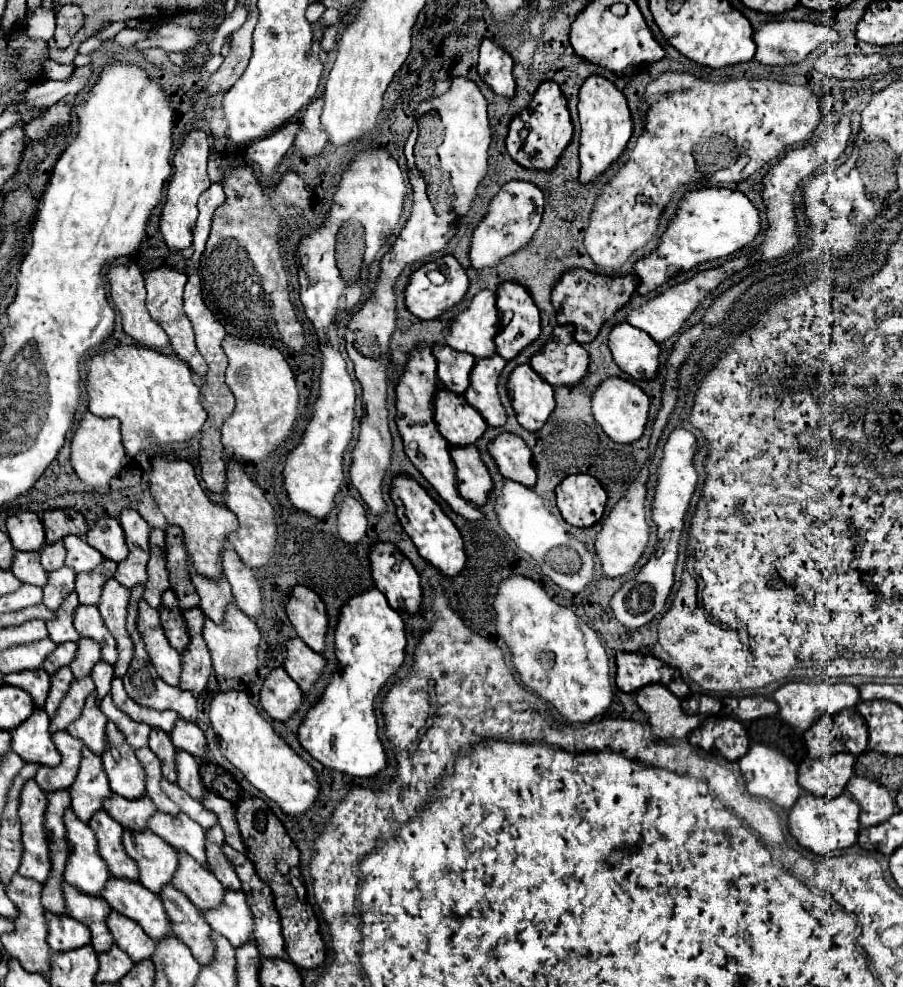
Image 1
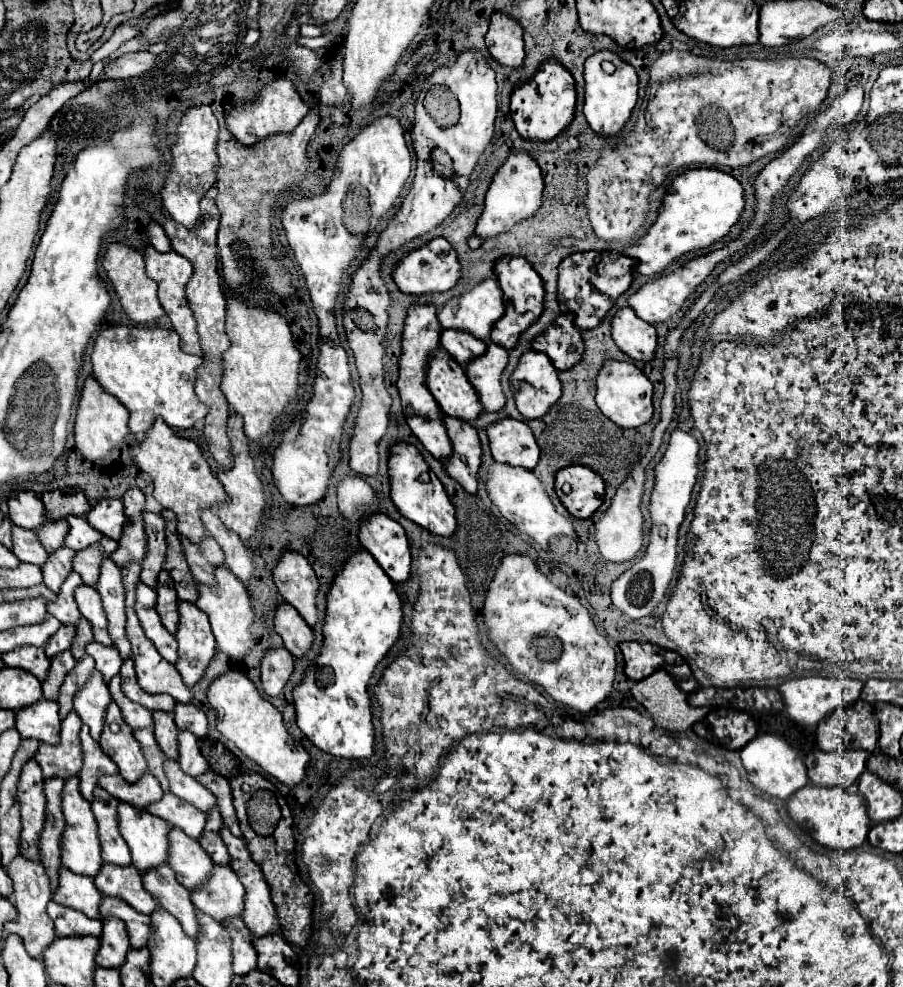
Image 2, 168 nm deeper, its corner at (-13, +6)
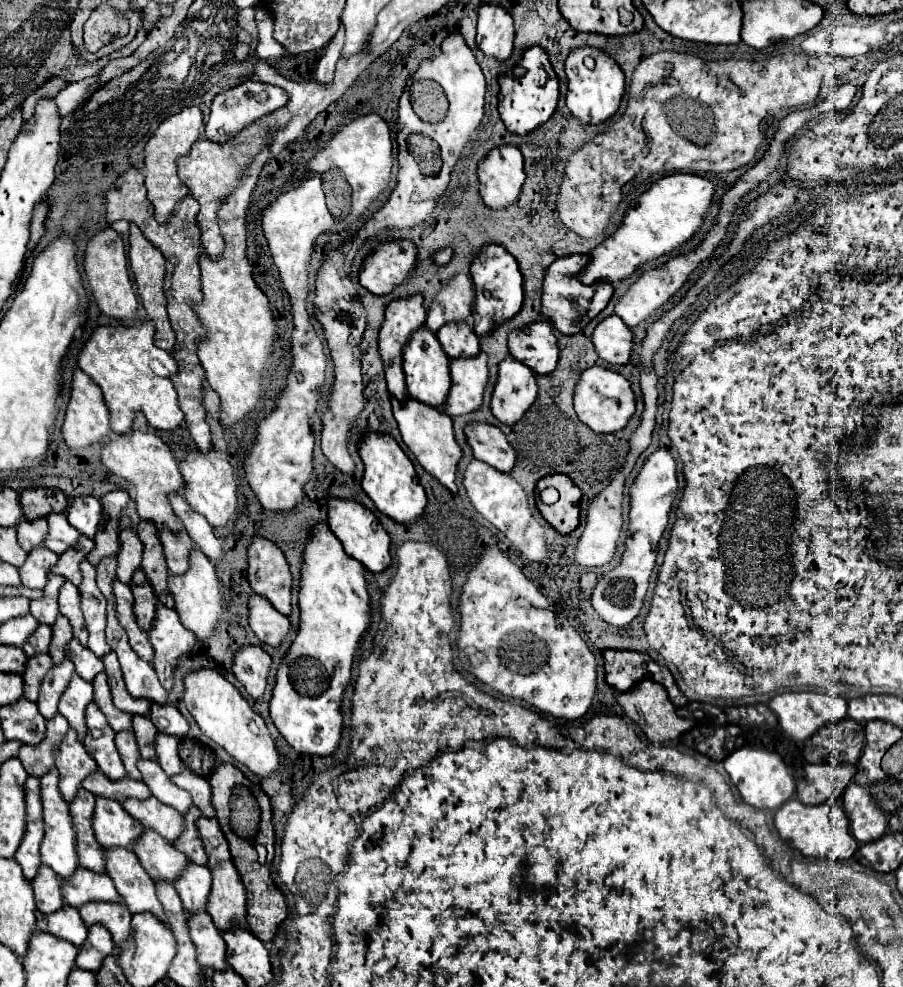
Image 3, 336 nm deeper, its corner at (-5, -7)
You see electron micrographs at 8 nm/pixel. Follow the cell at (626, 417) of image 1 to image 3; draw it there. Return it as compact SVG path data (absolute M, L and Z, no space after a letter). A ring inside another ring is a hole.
M592 366L592 368L586 368L582 372L580 382L576 384L574 410L578 412L578 418L586 426L590 426L594 432L612 434L612 432L618 432L618 430L626 428L626 424L634 416L636 396L632 392L630 382L622 374L612 372L612 370L604 368L604 366Z

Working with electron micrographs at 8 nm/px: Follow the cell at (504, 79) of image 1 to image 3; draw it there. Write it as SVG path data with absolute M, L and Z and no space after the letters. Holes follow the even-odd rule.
M482 4L478 12L478 36L476 36L478 48L486 56L504 62L512 56L512 42L514 42L512 16L500 6Z

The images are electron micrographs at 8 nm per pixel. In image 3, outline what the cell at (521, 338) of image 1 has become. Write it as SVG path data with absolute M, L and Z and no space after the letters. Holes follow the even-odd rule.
M488 244L472 262L470 276L474 280L476 288L476 304L474 304L474 334L476 336L488 336L494 332L496 326L512 320L524 304L524 284L522 274L518 270L518 264L514 256L510 256L502 246Z

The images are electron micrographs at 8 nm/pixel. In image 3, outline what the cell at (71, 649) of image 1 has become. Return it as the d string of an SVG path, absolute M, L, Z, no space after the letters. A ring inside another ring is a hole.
M40 624L36 632L30 636L30 640L24 644L26 656L36 656L36 654L48 654L48 646L52 640L52 628L46 624Z

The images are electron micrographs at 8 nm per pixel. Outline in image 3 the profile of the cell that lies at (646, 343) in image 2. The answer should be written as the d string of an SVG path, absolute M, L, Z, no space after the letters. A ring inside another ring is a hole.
M608 316L606 320L602 320L594 330L592 342L602 360L610 364L630 362L634 334L618 316Z

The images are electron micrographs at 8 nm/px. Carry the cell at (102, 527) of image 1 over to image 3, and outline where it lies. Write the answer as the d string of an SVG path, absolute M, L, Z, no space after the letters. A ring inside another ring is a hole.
M84 496L84 498L74 498L68 514L66 514L68 522L84 536L94 538L102 520L102 504L100 500L92 498L92 496Z

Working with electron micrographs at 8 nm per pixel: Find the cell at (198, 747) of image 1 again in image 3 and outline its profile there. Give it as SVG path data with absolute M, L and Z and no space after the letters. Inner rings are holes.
M152 704L150 720L158 728L158 732L166 732L166 734L172 734L172 736L178 736L178 738L184 738L190 732L186 718L172 704L164 704L164 706Z

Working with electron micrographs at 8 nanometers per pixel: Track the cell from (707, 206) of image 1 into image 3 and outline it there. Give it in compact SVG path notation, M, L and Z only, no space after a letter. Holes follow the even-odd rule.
M672 174L656 180L652 188L638 198L638 204L626 212L624 222L614 236L596 246L592 262L586 270L582 270L580 280L584 284L592 284L594 280L620 282L632 276L642 264L680 248L704 224L704 216L712 206L714 194L714 184L696 174Z

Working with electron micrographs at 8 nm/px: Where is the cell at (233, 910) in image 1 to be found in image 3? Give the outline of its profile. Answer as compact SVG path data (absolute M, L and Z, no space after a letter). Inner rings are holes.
M188 864L184 874L174 882L174 888L188 914L206 910L210 888L212 888L212 874L206 866Z

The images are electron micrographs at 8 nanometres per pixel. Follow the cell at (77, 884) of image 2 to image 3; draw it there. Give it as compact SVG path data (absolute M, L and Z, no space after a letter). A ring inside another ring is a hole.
M42 866L38 870L38 876L32 882L36 906L42 914L58 912L58 908L64 908L64 896L60 890L60 880L52 872L50 866Z

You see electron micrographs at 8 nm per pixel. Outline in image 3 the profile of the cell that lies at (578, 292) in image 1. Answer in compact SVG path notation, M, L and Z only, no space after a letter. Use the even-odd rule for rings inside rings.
M574 254L564 256L552 262L546 270L544 288L542 288L542 314L554 324L554 328L566 336L578 334L592 318L596 318L608 304L608 300L614 294L614 288L606 280L596 280L594 284L586 286L578 280L578 274L588 266L590 256L586 254Z

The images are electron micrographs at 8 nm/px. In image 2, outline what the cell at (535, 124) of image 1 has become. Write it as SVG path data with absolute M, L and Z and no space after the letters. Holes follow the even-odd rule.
M548 57L540 63L532 79L512 91L510 99L510 113L514 125L524 139L554 139L554 135L558 135L558 131L562 131L562 127L568 127L570 119L574 119L574 77L556 57Z

